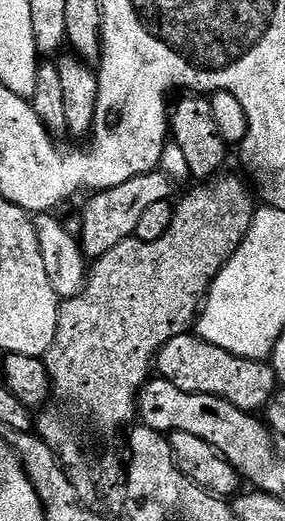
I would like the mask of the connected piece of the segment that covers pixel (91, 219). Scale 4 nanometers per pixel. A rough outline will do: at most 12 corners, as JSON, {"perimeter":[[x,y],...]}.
{"perimeter":[[157,169],[95,192],[80,215],[85,260],[133,238],[173,198]]}

